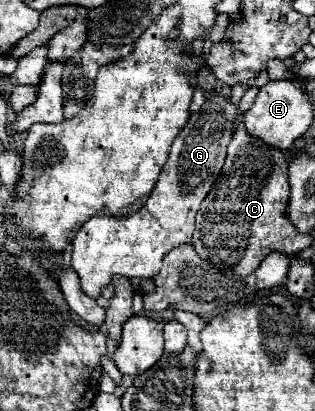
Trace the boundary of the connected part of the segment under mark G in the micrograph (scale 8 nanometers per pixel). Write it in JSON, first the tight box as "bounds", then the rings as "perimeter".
{"bounds":[71,94,239,298],"perimeter":[[[213,94],[207,98],[175,138],[169,160],[149,200],[133,214],[95,214],[81,226],[73,240],[71,266],[77,270],[85,294],[97,298],[115,274],[125,278],[153,278],[161,270],[161,260],[169,250],[179,244],[191,244],[195,214],[223,168],[237,116],[239,106],[229,96]]]}

